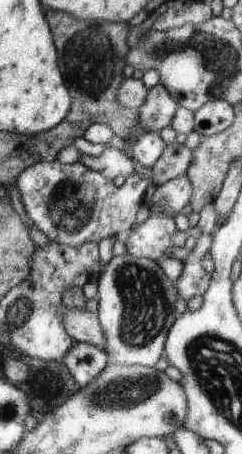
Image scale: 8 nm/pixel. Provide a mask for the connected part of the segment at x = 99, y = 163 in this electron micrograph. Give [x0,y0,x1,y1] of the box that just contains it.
[78,147,136,180]

